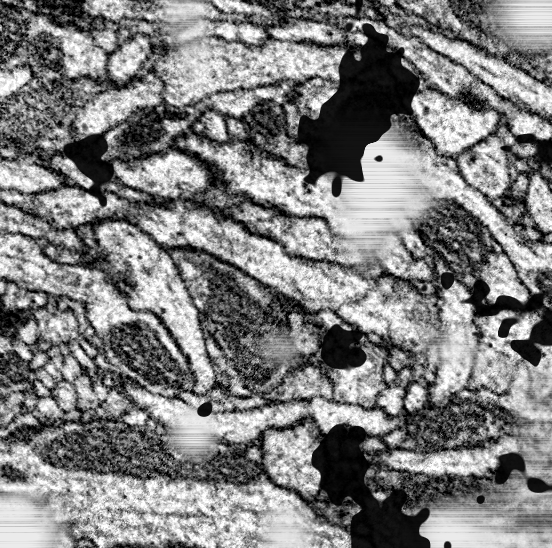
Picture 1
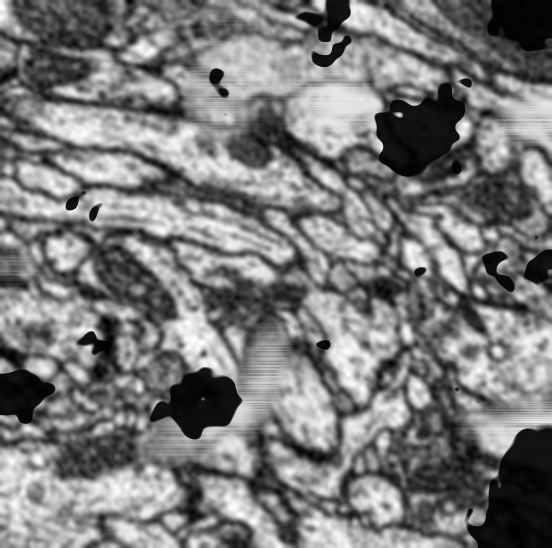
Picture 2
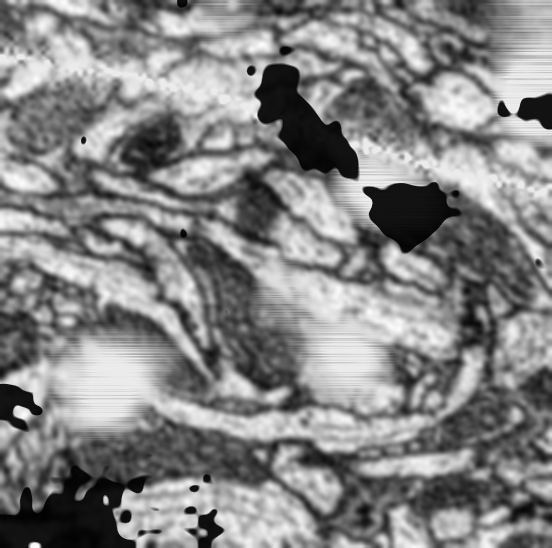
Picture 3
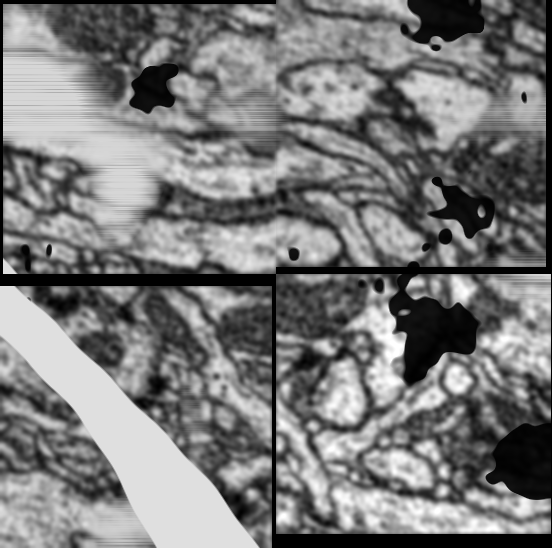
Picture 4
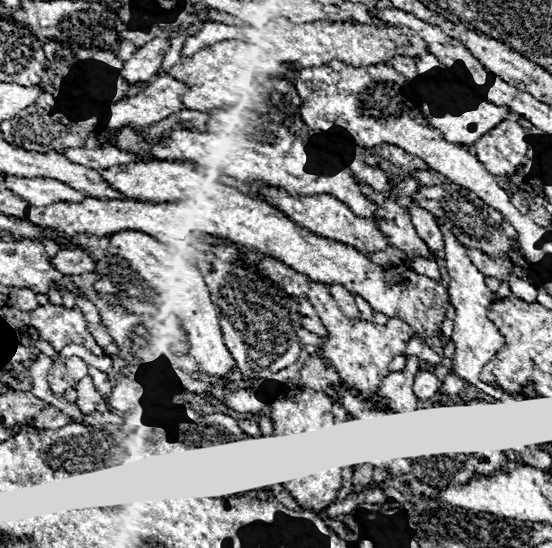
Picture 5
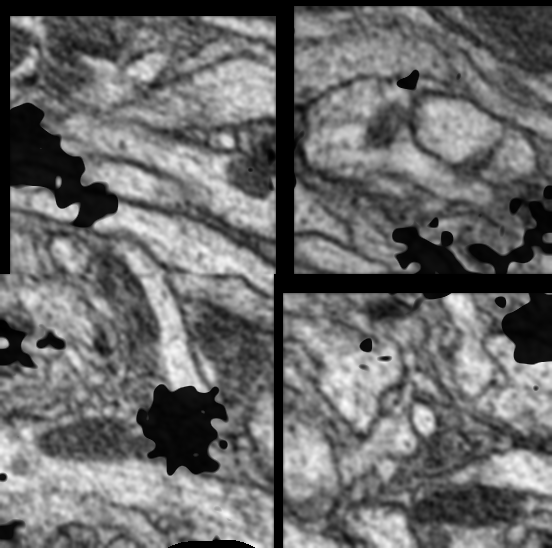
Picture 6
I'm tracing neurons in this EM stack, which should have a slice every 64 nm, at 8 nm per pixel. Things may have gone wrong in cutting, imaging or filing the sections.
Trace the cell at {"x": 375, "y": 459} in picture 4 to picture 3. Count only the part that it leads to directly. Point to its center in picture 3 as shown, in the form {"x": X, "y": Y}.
{"x": 410, "y": 539}

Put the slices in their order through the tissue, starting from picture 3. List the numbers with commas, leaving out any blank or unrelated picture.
3, 1, 5, 6, 2, 4

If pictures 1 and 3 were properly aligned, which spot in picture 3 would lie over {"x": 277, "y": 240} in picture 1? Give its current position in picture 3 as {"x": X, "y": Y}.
{"x": 272, "y": 241}

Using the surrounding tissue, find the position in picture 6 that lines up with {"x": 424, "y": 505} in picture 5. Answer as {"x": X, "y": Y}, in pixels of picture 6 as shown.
{"x": 421, "y": 497}

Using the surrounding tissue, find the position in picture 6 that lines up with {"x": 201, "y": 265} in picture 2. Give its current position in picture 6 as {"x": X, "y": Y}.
{"x": 184, "y": 286}

